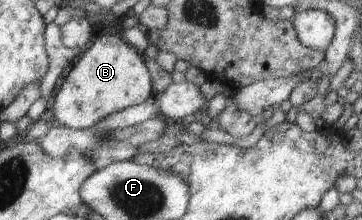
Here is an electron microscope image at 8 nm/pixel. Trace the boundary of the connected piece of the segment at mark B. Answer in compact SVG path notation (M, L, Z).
M121 33L94 37L64 77L64 82L54 91L52 112L57 124L73 129L89 129L108 114L126 110L154 97L152 79L140 50Z

